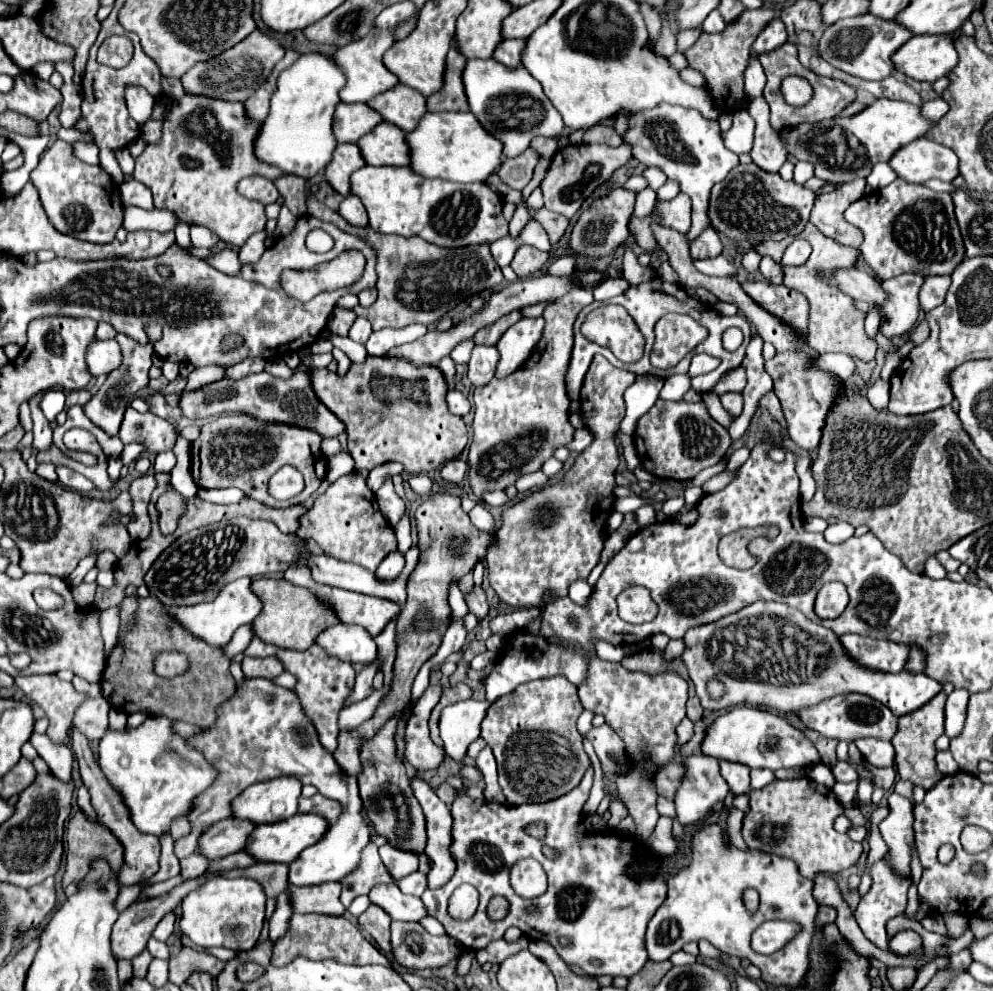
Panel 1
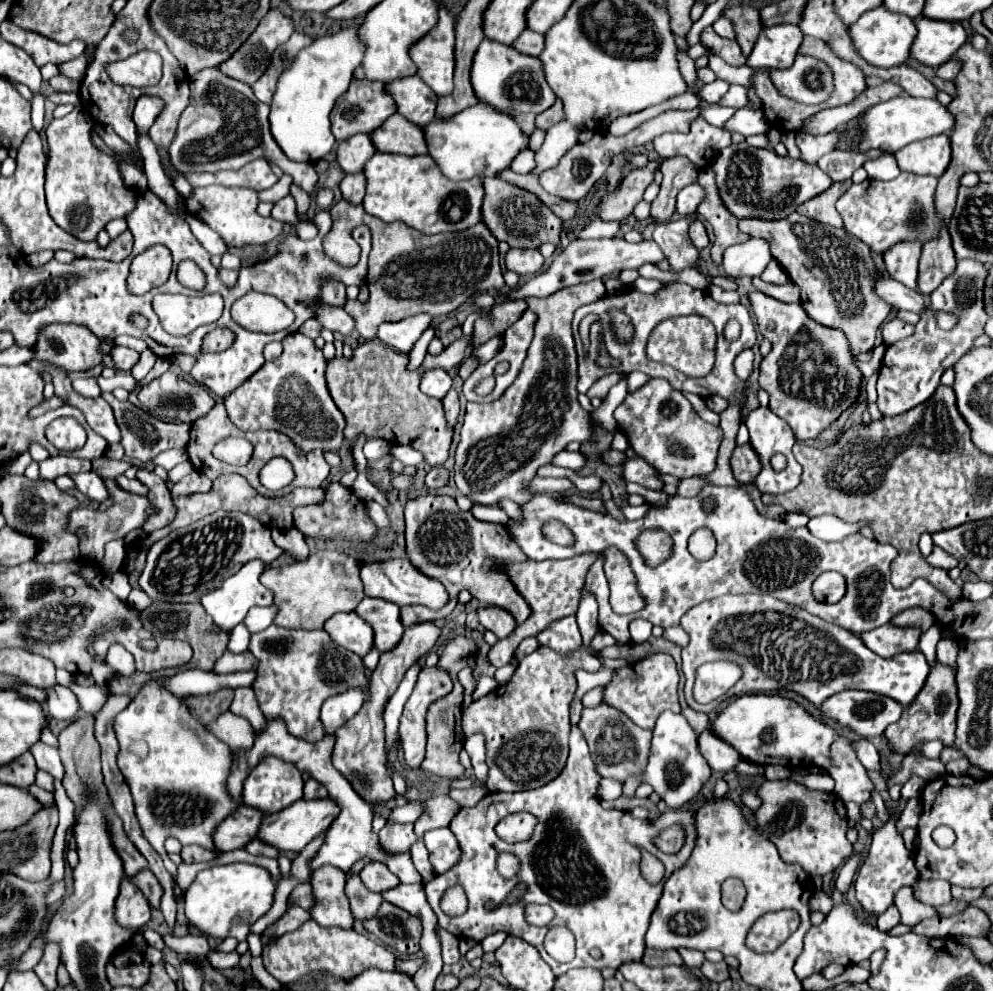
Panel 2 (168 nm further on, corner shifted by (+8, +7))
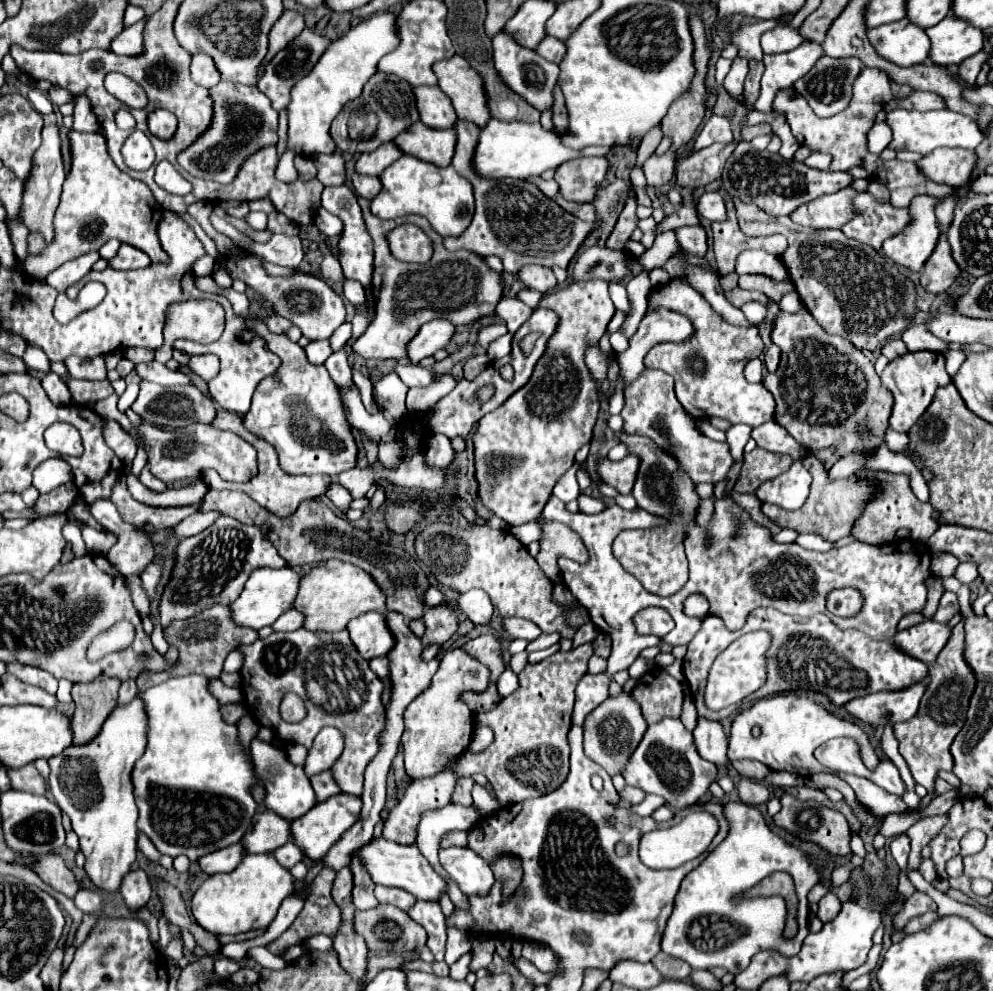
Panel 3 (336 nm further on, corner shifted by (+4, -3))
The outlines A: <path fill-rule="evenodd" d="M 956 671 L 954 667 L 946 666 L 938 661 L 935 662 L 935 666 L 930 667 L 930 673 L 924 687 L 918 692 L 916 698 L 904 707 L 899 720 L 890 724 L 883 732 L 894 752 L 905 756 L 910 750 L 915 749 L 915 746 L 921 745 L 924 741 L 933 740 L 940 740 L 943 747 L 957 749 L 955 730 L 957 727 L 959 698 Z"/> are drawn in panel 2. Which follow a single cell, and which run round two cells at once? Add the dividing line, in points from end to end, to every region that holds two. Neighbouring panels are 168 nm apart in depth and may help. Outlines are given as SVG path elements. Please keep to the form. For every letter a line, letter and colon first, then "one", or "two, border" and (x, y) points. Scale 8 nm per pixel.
A: one

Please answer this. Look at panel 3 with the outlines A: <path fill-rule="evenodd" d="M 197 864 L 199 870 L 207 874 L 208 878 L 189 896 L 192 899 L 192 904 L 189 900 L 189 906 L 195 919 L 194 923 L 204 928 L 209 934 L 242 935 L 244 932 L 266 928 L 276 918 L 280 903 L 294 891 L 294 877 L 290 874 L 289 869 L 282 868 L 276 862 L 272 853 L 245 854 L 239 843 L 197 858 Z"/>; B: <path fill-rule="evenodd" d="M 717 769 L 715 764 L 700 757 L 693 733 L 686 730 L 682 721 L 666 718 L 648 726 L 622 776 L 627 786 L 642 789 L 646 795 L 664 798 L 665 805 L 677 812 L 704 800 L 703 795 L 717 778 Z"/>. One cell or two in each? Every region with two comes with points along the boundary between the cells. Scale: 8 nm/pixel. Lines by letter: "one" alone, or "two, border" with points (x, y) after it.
A: two, border (245, 854), (234, 869), (227, 872), (217, 872), (208, 876)
B: one

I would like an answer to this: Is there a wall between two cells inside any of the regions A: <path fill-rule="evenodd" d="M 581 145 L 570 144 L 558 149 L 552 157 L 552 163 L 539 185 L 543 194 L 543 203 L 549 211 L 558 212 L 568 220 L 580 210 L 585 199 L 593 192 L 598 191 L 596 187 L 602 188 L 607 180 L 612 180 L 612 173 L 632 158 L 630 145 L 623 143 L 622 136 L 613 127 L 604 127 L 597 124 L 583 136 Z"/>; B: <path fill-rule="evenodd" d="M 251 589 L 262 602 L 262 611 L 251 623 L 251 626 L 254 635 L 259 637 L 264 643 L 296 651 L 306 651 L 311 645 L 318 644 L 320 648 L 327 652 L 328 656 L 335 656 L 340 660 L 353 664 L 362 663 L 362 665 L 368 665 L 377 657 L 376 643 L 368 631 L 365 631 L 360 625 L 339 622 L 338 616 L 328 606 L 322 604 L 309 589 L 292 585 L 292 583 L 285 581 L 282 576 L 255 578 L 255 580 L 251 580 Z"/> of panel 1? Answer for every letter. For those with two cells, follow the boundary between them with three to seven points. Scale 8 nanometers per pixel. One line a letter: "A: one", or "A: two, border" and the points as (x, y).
A: two, border (584, 142), (602, 143), (610, 146), (618, 146), (623, 143)
B: two, border (339, 622), (325, 628), (315, 638), (315, 643)

